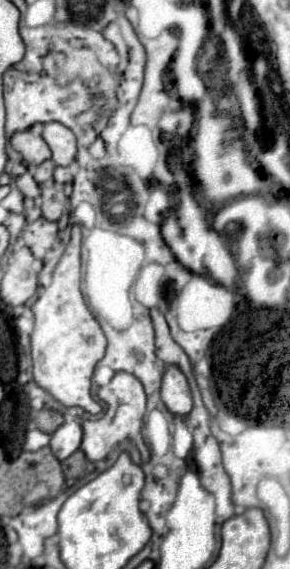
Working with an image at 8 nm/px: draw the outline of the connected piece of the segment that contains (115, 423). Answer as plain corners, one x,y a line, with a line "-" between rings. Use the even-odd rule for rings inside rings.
119,372
119,374
113,376
113,380
105,388
99,390
99,398
107,404
107,412
97,420
83,420
81,450
85,452
85,456
91,462
103,460
113,446
117,446
123,440
131,440
137,446
137,450
141,452
143,462
149,462
149,448
145,446
145,442
141,438
141,424
143,424
145,402
147,402
141,382
135,376
127,374
127,372

